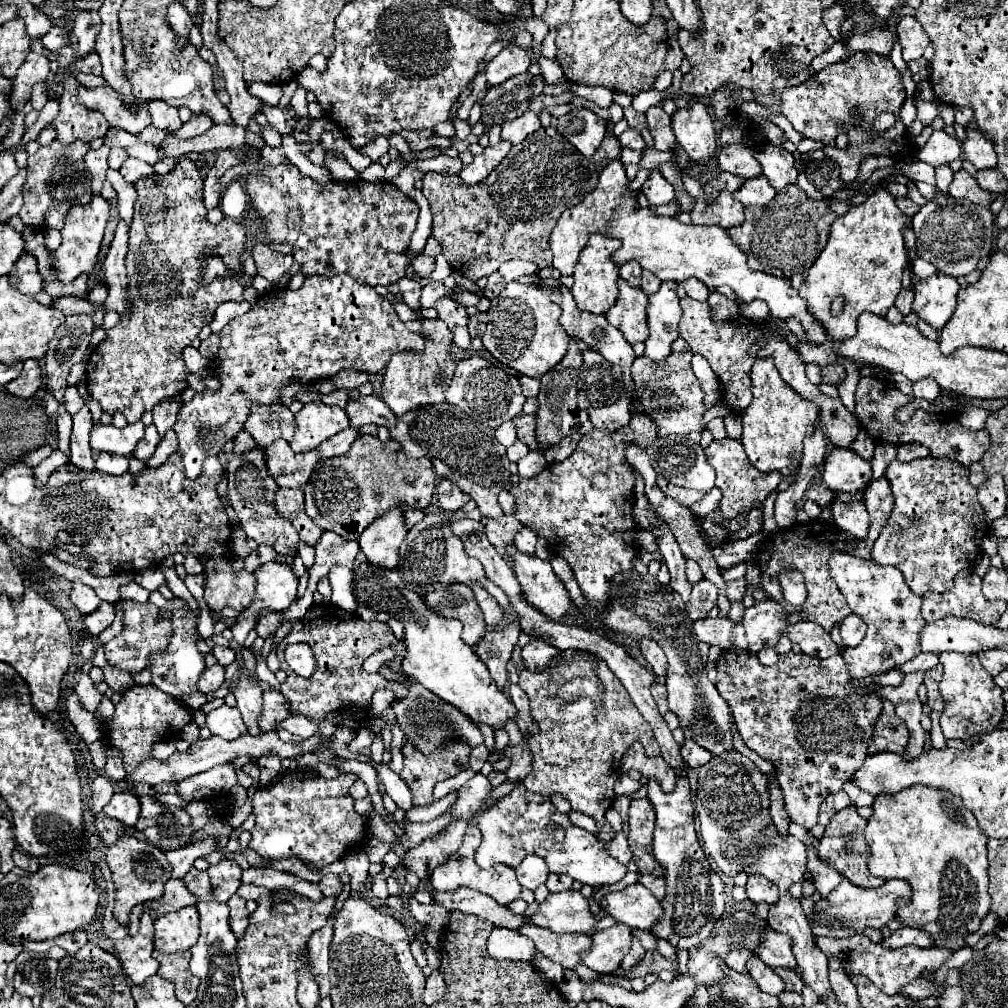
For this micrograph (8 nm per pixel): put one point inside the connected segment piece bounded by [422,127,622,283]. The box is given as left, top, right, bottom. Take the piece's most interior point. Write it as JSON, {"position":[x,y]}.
{"position":[509,216]}

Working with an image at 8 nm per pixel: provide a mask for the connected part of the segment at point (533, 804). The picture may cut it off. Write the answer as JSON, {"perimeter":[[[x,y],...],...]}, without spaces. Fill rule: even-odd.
{"perimeter":[[[522,783],[510,795],[486,807],[482,815],[478,815],[476,827],[482,833],[482,843],[476,849],[474,859],[482,869],[490,869],[494,863],[504,863],[516,869],[526,855],[534,853],[546,861],[552,873],[570,875],[574,881],[592,887],[618,883],[628,871],[608,855],[590,831],[572,825],[568,815],[562,815],[548,797],[528,791]]]}

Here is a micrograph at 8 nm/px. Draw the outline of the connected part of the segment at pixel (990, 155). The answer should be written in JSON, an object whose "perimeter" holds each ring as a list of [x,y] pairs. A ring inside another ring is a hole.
{"perimeter":[[[966,127],[966,139],[962,141],[962,151],[964,151],[964,157],[968,161],[972,161],[976,169],[992,169],[992,167],[996,167],[994,145],[976,127]]]}

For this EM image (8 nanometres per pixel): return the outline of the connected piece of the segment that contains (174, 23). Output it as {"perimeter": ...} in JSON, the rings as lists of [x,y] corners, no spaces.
{"perimeter":[[[180,1],[170,3],[166,19],[168,19],[168,25],[172,27],[172,31],[178,35],[178,47],[186,47],[188,45],[190,29],[194,25],[194,21],[192,21],[190,13],[186,11],[186,7]]]}

